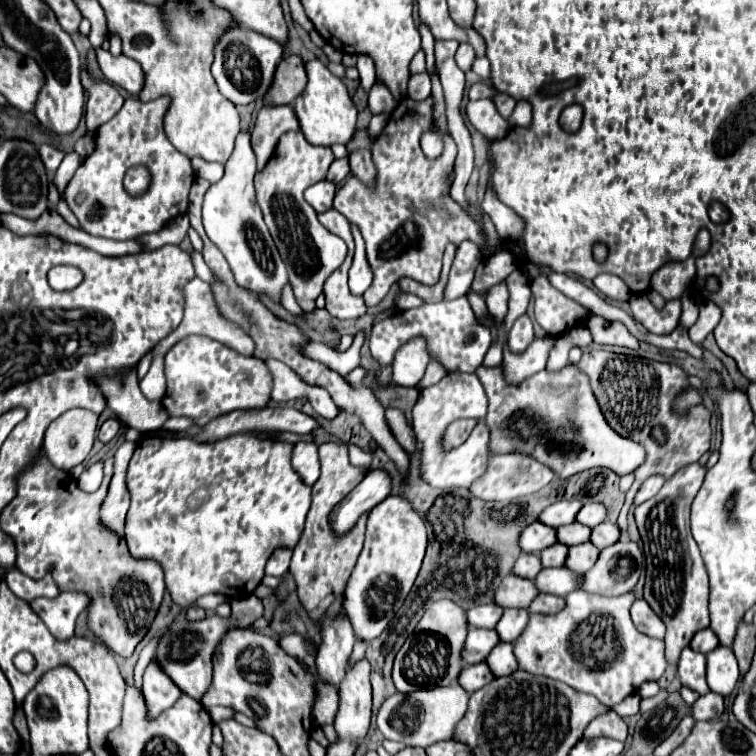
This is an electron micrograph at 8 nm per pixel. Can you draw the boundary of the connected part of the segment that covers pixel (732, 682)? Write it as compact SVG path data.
M718 645L714 651L710 651L706 655L706 659L708 659L706 675L708 675L710 691L724 695L724 697L730 695L740 679L738 661L736 661L732 649Z

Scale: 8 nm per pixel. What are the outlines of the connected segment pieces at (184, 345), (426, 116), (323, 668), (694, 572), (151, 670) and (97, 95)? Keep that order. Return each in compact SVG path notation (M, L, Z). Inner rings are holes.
M200 335L178 341L166 353L166 379L168 391L162 405L170 417L192 417L198 425L204 425L210 419L234 409L266 407L272 389L272 377L262 359L244 357L222 343Z
M432 95L424 101L412 101L410 97L398 101L386 129L372 145L372 159L378 171L376 189L368 189L356 177L350 177L334 197L334 209L360 229L366 243L368 263L374 271L374 281L364 293L368 307L380 303L400 277L412 277L426 283L426 255L442 255L442 249L448 243L458 245L462 241L472 241L480 251L488 249L490 255L510 251L518 261L530 263L518 243L504 241L496 235L492 219L488 219L478 205L480 219L472 217L468 209L452 199L450 177L454 171L456 145L450 135L436 125ZM424 131L436 131L436 135L442 137L444 149L440 157L428 159L422 153L420 137Z
M336 617L322 625L322 637L324 641L318 647L318 655L316 655L318 677L322 683L334 685L338 691L348 671L348 659L350 659L356 635L348 619Z
M690 463L666 479L656 497L636 507L636 525L644 541L646 585L644 599L666 625L666 661L676 665L680 651L690 645L696 631L710 625L709 579L698 545L690 529L690 505L706 475L706 467Z
M152 659L144 671L142 693L146 697L150 717L156 717L162 711L166 711L168 707L172 707L176 703L176 699L180 699L180 695L182 695L180 687L176 687L176 683L172 683L172 679L168 679L164 669L160 669L158 659Z
M82 71L82 85L90 91L90 99L86 103L86 133L94 135L96 129L110 121L122 107L122 95L104 81L94 81L88 71Z

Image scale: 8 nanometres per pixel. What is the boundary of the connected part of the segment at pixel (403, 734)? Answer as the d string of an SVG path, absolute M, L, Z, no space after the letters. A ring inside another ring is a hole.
M458 683L448 687L432 687L418 689L412 693L394 693L388 697L378 713L378 729L390 741L400 741L410 747L430 747L438 741L452 739L456 723L464 717L468 709L470 693L464 691Z

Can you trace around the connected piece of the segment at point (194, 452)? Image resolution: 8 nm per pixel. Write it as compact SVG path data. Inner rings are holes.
M252 433L236 434L216 443L194 443L194 441L184 441L184 439L162 439L162 437L146 437L138 443L134 453L150 453L150 459L132 459L126 475L126 485L132 497L132 509L128 509L126 515L126 543L128 549L134 557L142 559L154 559L162 565L164 575L166 575L166 589L170 591L172 599L180 605L186 607L192 601L196 601L202 595L208 593L222 593L232 599L248 597L254 593L258 583L264 577L264 565L266 559L272 555L274 549L278 547L294 547L302 535L304 529L304 519L310 509L310 487L300 479L300 475L292 469L290 465L290 455L292 455L292 445L282 443L282 441L262 441L258 436ZM196 491L206 491L206 497L200 503L184 503L184 499L192 497Z

